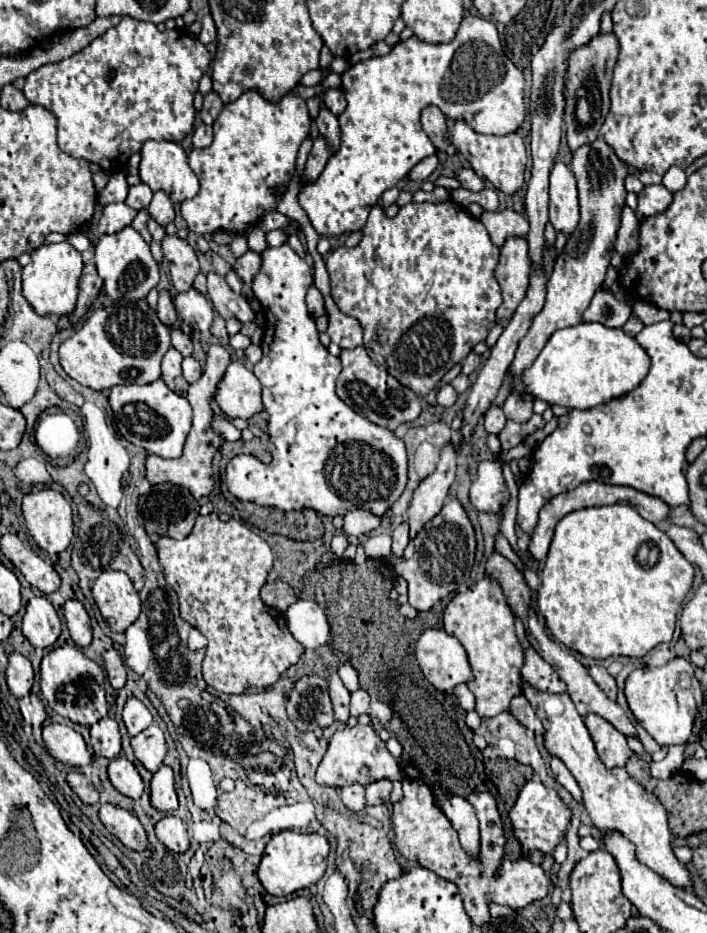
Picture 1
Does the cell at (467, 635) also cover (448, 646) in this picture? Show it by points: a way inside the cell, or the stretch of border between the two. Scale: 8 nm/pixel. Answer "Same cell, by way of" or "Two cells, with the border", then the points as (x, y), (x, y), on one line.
Two cells, with the border (442, 627), (447, 634), (457, 638), (466, 650), (473, 673), (473, 679), (466, 683)

